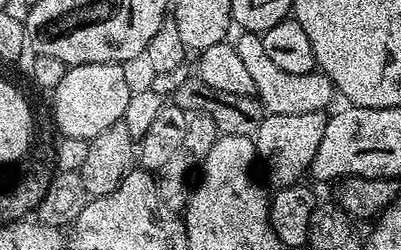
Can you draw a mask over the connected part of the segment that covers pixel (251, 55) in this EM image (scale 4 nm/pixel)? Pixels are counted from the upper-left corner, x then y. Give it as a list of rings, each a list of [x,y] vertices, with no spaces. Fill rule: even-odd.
[[[241,31],[240,37],[234,40],[238,50],[238,58],[246,62],[246,70],[250,78],[254,78],[256,96],[260,105],[269,116],[278,114],[310,114],[311,112],[324,112],[327,104],[334,97],[334,89],[330,78],[323,72],[317,70],[310,74],[290,74],[287,70],[282,70],[266,55],[260,36],[255,32]]]

